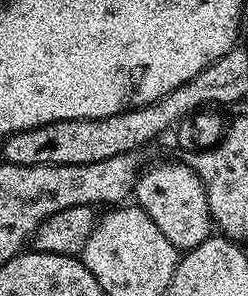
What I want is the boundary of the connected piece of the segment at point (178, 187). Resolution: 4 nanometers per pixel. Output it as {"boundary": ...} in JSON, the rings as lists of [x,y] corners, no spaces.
{"boundary":[[[187,162],[156,163],[152,168],[141,170],[136,180],[135,202],[158,225],[158,230],[183,253],[202,245],[214,233],[212,214],[208,208],[206,189]]]}

